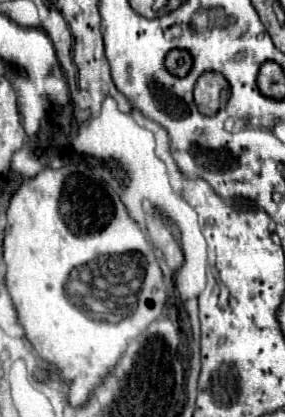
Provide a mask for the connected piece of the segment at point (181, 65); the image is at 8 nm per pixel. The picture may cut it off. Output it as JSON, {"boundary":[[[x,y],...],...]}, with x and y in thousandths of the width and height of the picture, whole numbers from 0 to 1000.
{"boundary":[[[600,120],[579,139],[579,158],[600,177],[614,182],[649,182],[663,177],[670,168],[670,153],[677,153],[677,139],[656,120]]]}

